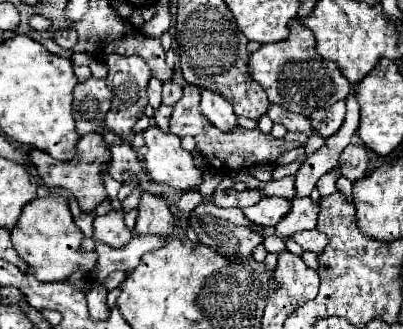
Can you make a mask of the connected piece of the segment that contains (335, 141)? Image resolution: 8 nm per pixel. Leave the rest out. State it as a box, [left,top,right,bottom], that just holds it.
[295,94,359,198]

